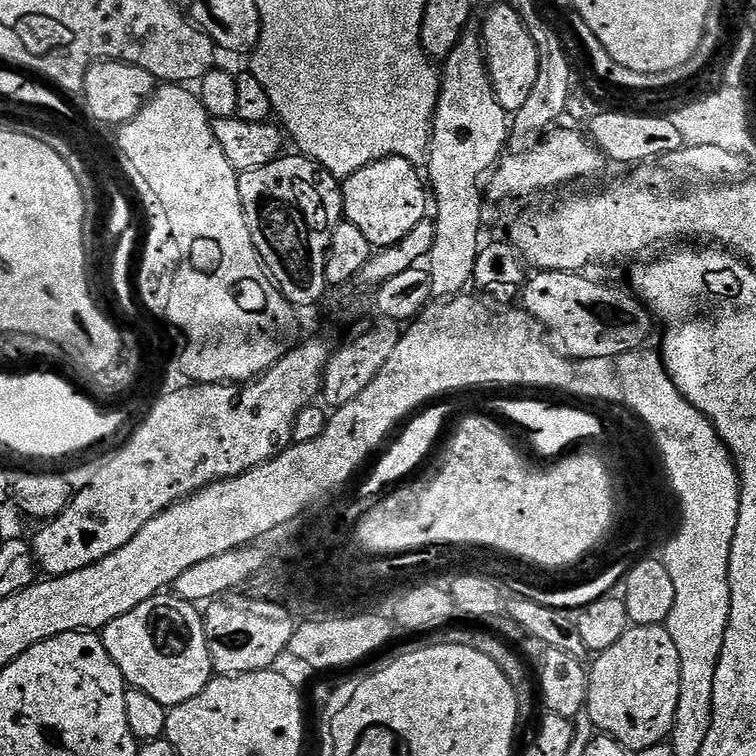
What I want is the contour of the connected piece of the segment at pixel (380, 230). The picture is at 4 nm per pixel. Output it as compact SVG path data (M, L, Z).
M391 156L343 177L343 219L358 226L373 249L389 248L394 246L394 242L402 242L402 238L406 238L406 234L410 234L410 230L429 215L430 192L421 169L419 172L416 168L419 167L413 161Z

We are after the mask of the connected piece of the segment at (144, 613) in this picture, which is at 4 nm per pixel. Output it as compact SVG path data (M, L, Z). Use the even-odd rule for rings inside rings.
M175 594L155 596L142 602L142 606L134 606L130 614L114 618L102 629L102 639L110 658L122 670L125 685L150 694L150 698L162 702L167 709L193 700L213 679L201 609Z

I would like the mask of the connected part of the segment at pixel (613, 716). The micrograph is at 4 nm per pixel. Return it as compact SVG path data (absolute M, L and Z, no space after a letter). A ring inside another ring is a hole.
M664 624L630 626L610 650L599 653L588 668L588 703L597 733L614 738L629 753L639 754L650 746L665 743L671 737L672 727L678 714L678 694L682 682L682 662L678 662L678 646L670 638L670 630Z

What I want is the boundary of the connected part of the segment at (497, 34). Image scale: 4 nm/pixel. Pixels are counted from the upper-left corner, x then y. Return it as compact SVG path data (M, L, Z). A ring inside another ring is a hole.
M499 2L488 12L482 31L484 58L488 62L488 77L492 92L505 112L515 114L522 109L538 77L538 49L527 32L522 18L505 2Z

